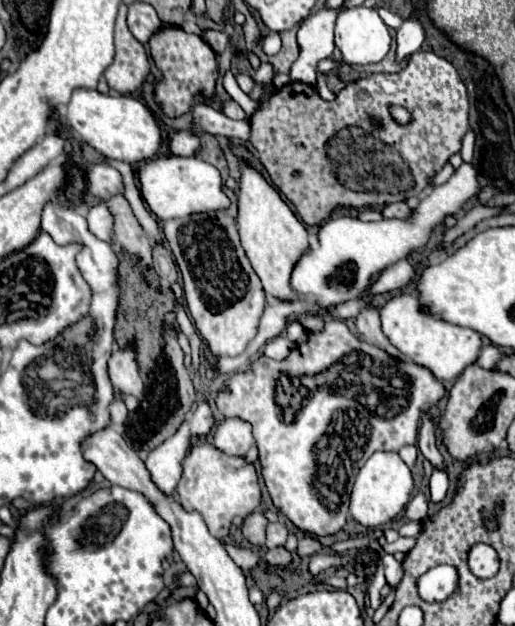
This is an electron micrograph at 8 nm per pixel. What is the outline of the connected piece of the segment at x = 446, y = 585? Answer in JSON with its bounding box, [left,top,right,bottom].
[417,564,458,603]

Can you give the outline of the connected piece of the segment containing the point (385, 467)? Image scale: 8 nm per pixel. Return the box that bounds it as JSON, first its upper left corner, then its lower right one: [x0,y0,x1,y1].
[350,451,412,529]

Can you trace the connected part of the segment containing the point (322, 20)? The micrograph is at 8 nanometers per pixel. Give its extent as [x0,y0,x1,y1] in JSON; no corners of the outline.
[290,9,340,85]

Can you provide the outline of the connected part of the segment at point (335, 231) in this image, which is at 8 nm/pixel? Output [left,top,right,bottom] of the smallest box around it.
[292,163,478,307]

